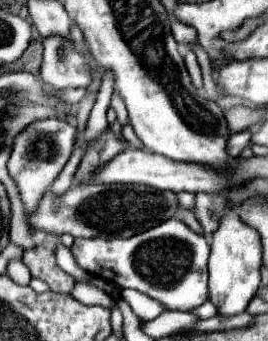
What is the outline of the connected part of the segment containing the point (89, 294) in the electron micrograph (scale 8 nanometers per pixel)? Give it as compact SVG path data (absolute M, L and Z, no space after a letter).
M76 282L71 296L85 305L99 305L111 308L111 298L103 290L94 286Z

